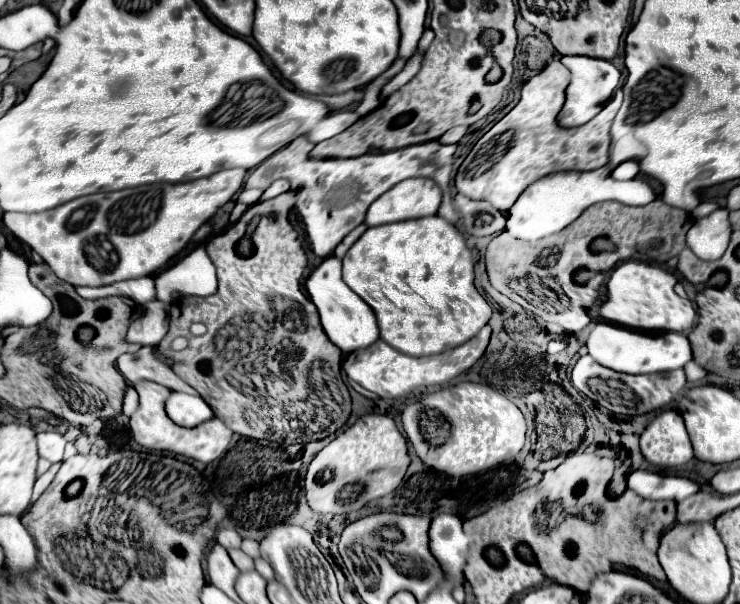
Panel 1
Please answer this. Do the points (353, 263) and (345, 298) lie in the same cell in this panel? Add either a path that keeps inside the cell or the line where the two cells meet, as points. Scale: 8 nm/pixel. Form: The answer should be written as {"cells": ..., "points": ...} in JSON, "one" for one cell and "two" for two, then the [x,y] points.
{"cells":"two","points":[[342,259],[344,282],[374,311],[379,328],[379,339]]}

